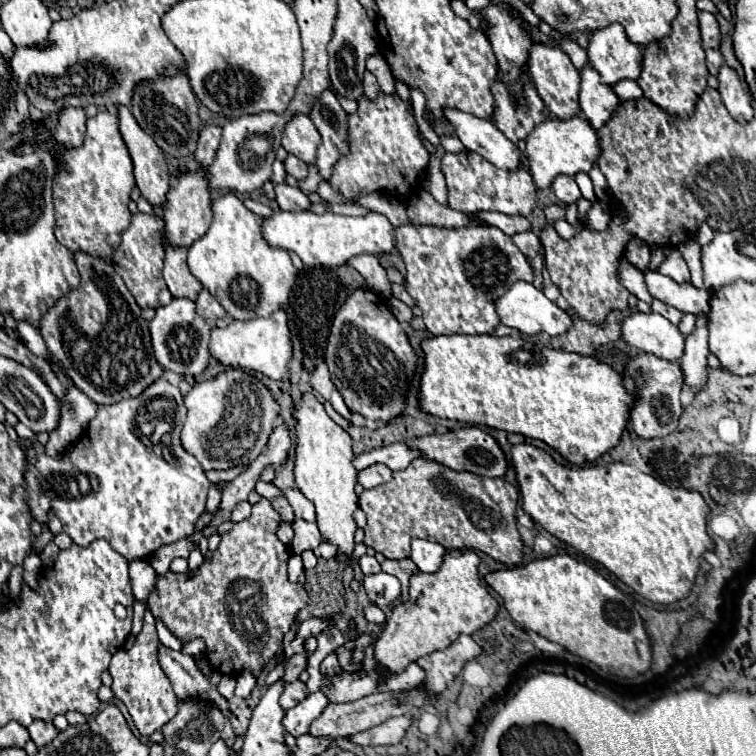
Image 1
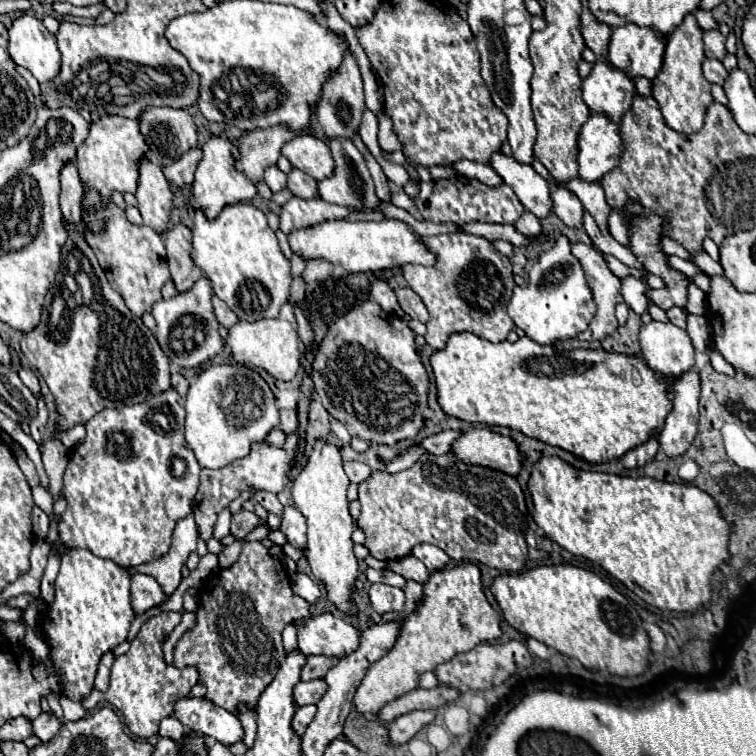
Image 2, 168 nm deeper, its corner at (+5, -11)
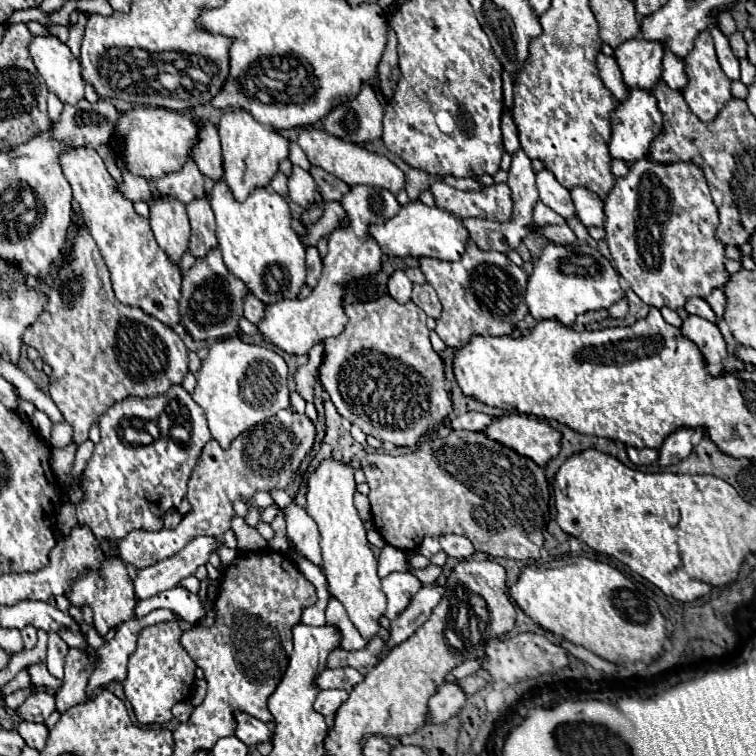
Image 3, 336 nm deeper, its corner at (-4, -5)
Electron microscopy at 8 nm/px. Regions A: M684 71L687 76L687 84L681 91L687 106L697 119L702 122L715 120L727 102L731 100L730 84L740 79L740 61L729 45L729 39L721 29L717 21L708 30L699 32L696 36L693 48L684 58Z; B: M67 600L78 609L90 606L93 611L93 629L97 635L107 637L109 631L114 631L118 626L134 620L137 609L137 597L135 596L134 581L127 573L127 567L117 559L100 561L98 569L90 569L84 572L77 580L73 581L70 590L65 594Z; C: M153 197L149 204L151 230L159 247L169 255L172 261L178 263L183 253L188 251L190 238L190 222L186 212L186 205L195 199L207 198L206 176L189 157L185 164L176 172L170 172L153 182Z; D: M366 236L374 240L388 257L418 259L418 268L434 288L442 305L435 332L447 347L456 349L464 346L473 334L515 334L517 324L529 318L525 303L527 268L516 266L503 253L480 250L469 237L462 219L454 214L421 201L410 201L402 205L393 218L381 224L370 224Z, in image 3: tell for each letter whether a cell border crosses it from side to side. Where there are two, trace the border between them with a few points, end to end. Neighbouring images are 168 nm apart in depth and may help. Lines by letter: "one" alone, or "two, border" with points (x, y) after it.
A: two, border (708, 29), (720, 69), (732, 80)
B: one
C: two, border (153, 197), (170, 194), (186, 204)
D: two, border (468, 236), (462, 256), (456, 260), (444, 260), (428, 256), (417, 258)

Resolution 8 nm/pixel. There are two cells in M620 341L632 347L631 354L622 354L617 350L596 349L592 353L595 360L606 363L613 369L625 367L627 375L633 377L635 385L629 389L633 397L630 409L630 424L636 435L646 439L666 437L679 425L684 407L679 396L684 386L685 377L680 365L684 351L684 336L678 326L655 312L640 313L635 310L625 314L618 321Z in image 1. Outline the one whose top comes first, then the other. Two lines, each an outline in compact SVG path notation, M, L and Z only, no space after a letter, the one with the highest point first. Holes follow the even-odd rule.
M635 310L625 314L618 321L620 341L632 347L633 351L652 353L663 359L680 362L684 351L684 336L679 332L678 326L672 325L668 319L655 312L640 313Z
M596 349L592 353L595 360L606 363L613 369L625 367L627 375L633 377L635 385L629 389L629 394L633 397L630 409L630 424L636 435L646 439L666 437L673 433L679 425L680 417L684 413L684 407L679 396L684 386L685 377L683 368L678 361L670 361L652 355L652 353L636 352L622 354L617 350Z

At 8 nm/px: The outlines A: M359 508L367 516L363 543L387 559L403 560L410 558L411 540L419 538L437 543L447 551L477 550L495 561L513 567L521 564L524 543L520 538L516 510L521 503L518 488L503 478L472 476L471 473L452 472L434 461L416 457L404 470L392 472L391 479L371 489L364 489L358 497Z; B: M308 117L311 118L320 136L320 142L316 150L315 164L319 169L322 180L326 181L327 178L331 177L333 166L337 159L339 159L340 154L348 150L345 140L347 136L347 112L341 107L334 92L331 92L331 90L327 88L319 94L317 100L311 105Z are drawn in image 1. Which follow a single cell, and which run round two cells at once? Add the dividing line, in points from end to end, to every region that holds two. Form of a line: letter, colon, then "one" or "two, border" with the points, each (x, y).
A: one
B: one

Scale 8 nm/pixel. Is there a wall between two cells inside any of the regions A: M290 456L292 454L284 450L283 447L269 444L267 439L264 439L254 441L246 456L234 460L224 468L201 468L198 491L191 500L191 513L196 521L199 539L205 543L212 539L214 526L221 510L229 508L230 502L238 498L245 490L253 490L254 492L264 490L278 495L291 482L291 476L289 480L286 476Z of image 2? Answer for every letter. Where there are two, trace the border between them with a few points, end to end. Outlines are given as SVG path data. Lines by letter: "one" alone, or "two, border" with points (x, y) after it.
A: one

